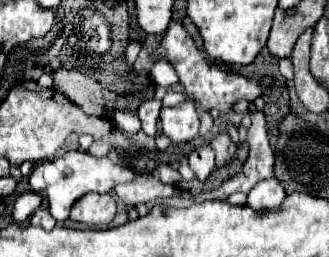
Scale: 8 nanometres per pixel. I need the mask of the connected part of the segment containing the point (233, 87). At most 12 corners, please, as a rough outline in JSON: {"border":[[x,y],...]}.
{"border":[[179,21],[159,43],[185,97],[231,113],[261,87],[205,61]]}

